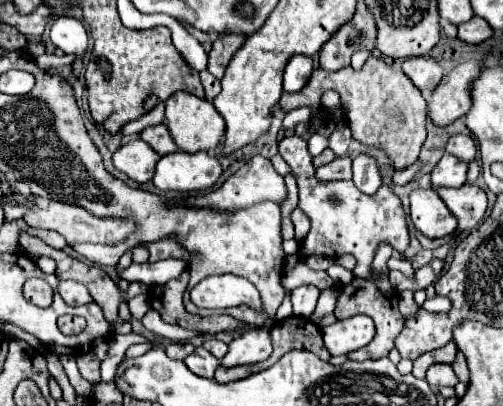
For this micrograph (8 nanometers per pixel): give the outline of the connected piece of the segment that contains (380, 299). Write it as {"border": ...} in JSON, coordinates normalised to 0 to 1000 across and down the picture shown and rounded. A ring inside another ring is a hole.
{"border":[[[753,601],[750,606],[750,621],[746,621],[746,640],[742,640],[742,665],[746,670],[761,670],[761,685],[757,690],[746,690],[746,695],[734,695],[734,690],[714,690],[706,685],[698,700],[682,704],[678,714],[678,729],[670,734],[670,759],[666,759],[666,778],[674,788],[682,788],[706,773],[726,773],[734,783],[742,783],[746,803],[750,803],[750,823],[746,833],[738,837],[738,847],[730,847],[726,857],[718,862],[706,862],[698,872],[690,872],[694,887],[730,887],[730,882],[761,882],[773,872],[773,862],[785,852],[785,833],[793,828],[793,818],[801,813],[805,800],[805,783],[797,778],[793,759],[789,759],[789,744],[793,744],[793,729],[789,719],[781,714],[781,704],[773,700],[773,685],[769,685],[769,635],[777,631],[781,611],[773,601]]]}

